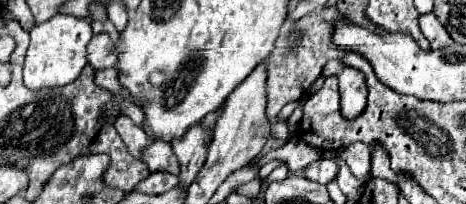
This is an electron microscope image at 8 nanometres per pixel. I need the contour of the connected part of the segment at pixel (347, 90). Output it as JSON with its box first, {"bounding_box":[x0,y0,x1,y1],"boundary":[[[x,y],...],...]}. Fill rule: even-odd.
{"bounding_box":[322,60,368,118],"boundary":[[[330,60],[322,72],[324,76],[336,76],[340,80],[340,106],[344,118],[356,118],[367,104],[368,90],[364,74],[358,68],[346,66],[340,60]]]}

